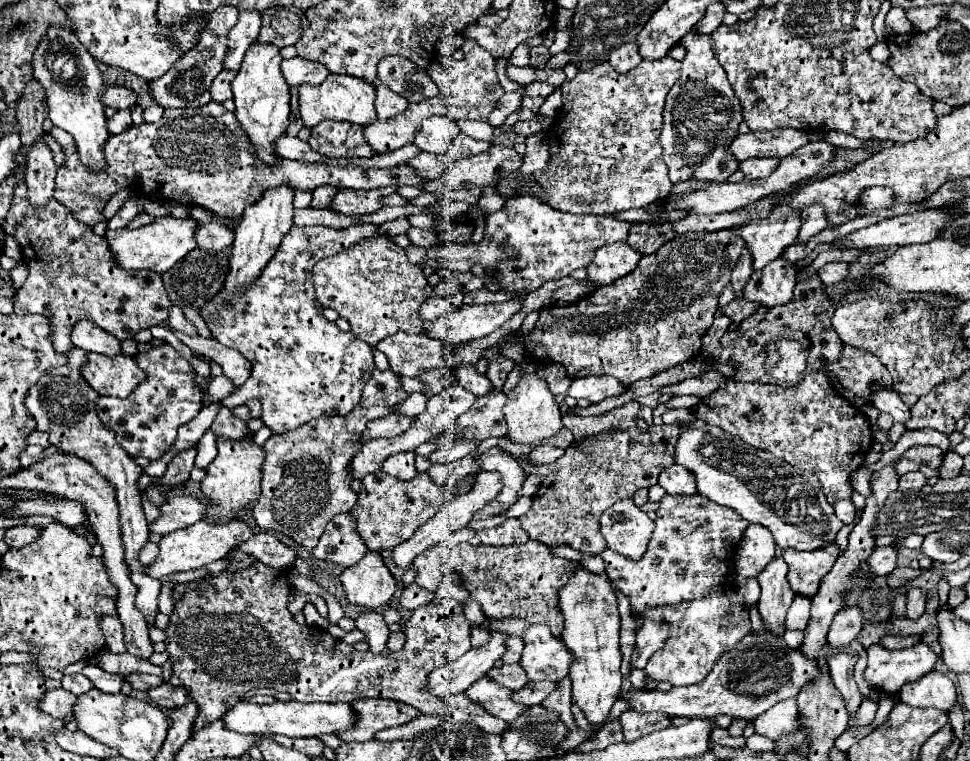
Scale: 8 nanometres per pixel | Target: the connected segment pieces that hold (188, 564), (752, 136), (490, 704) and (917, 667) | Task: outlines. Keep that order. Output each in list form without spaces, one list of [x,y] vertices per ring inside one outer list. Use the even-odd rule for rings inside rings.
[[[204,519],[198,521],[196,525],[190,525],[188,529],[180,529],[180,531],[174,531],[170,535],[164,535],[158,543],[160,547],[160,553],[158,557],[146,567],[146,575],[154,577],[154,579],[160,579],[160,577],[166,577],[170,573],[178,573],[178,571],[190,571],[190,569],[196,569],[196,567],[204,567],[212,561],[218,561],[222,557],[226,557],[234,545],[250,539],[254,535],[254,529],[248,527],[244,521],[236,519],[236,521],[230,521],[228,525],[210,525],[206,523]]]
[[[774,129],[774,131],[748,131],[746,135],[738,135],[730,151],[738,161],[750,159],[750,157],[788,157],[796,149],[804,147],[808,143],[808,135],[798,129]]]
[[[482,677],[480,681],[472,683],[470,689],[466,691],[466,697],[472,703],[484,707],[490,715],[494,715],[494,717],[498,717],[498,719],[502,719],[506,723],[514,721],[516,715],[526,711],[526,707],[524,705],[516,705],[510,695],[512,695],[510,689],[504,689],[502,685],[496,685],[488,677]]]
[[[924,643],[900,651],[888,651],[880,645],[872,645],[868,647],[864,679],[876,693],[896,695],[902,685],[918,681],[924,673],[932,671],[936,659],[936,653]]]

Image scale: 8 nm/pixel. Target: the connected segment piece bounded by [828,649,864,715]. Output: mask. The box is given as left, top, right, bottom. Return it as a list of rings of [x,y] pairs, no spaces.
[[[840,649],[838,653],[828,657],[828,667],[830,667],[832,681],[834,681],[836,689],[842,693],[846,711],[850,715],[856,715],[856,711],[858,711],[858,707],[864,699],[858,685],[856,685],[856,679],[854,679],[856,661],[858,661],[858,655],[852,655],[846,649]]]

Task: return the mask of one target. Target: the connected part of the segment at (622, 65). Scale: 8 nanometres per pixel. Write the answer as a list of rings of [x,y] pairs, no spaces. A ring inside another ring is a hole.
[[[636,41],[624,43],[610,53],[610,65],[620,73],[628,73],[628,69],[634,69],[640,61],[642,61],[642,57],[638,53],[638,43]]]

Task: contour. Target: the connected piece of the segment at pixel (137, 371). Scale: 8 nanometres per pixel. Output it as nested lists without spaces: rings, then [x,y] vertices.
[[[88,353],[86,365],[80,367],[80,375],[96,389],[100,395],[128,397],[140,381],[144,381],[144,371],[136,361],[124,353],[114,357],[104,357],[98,353]]]

